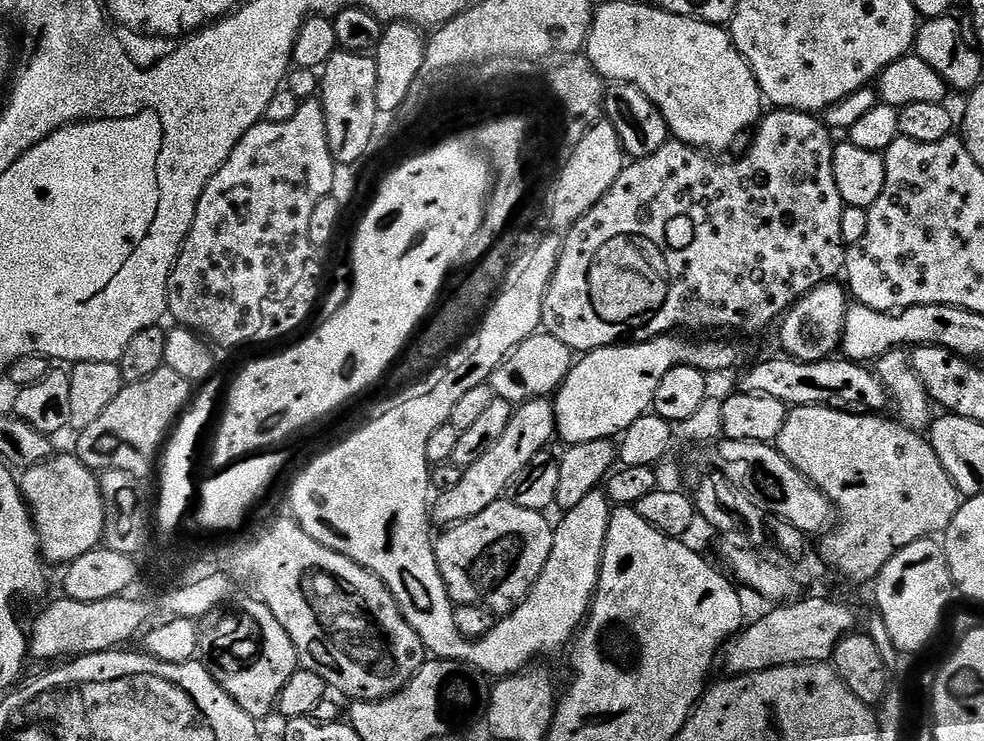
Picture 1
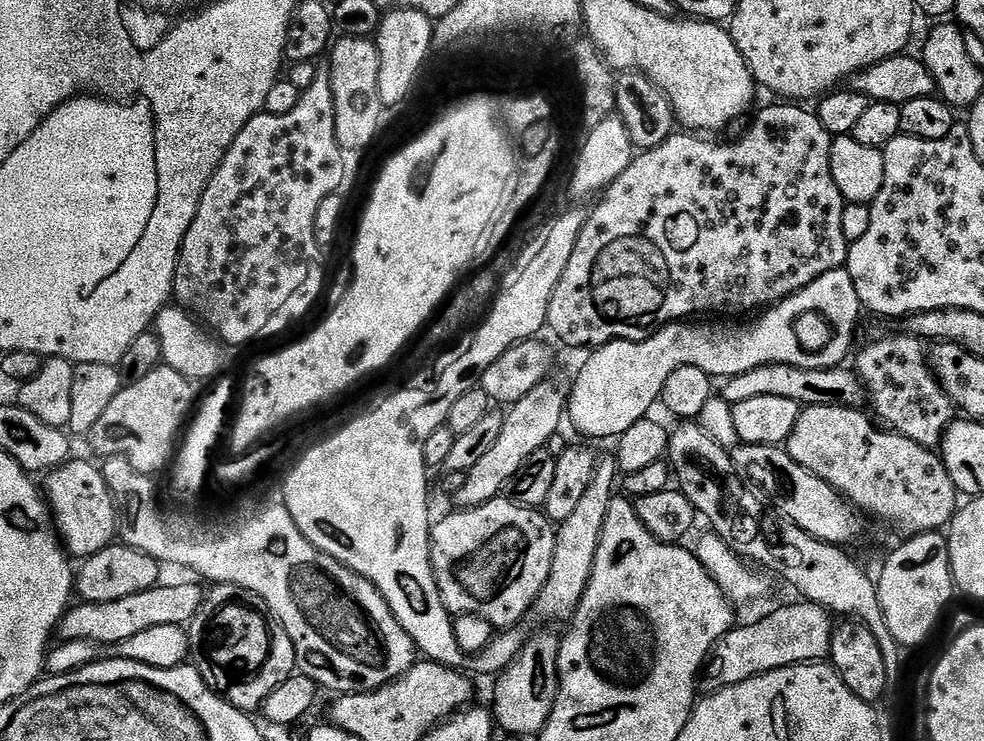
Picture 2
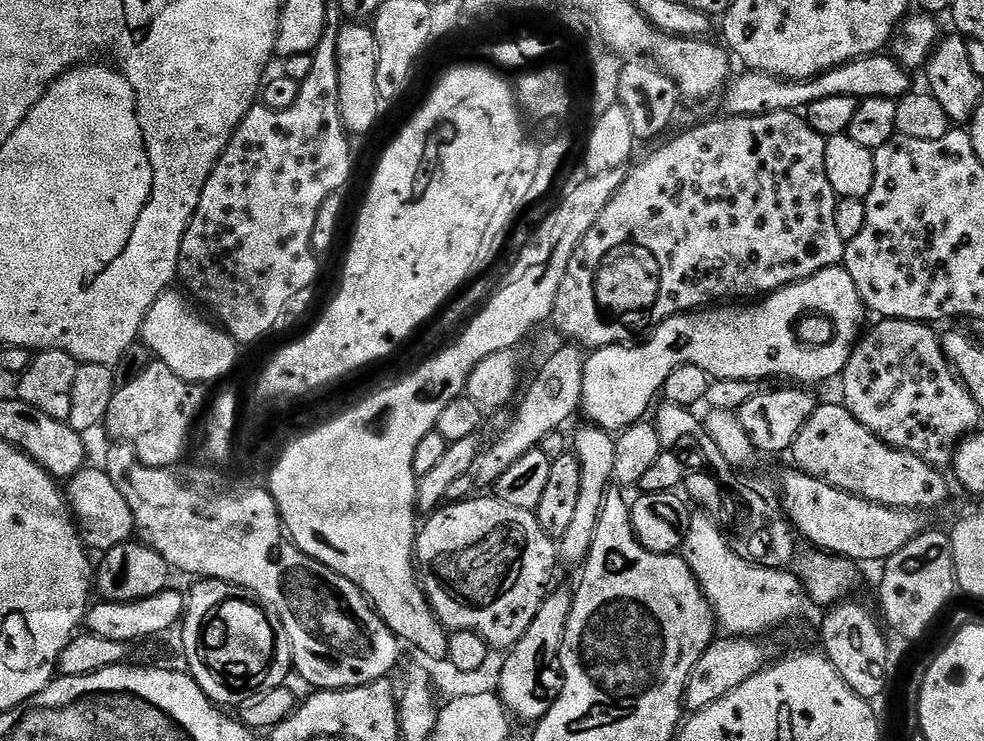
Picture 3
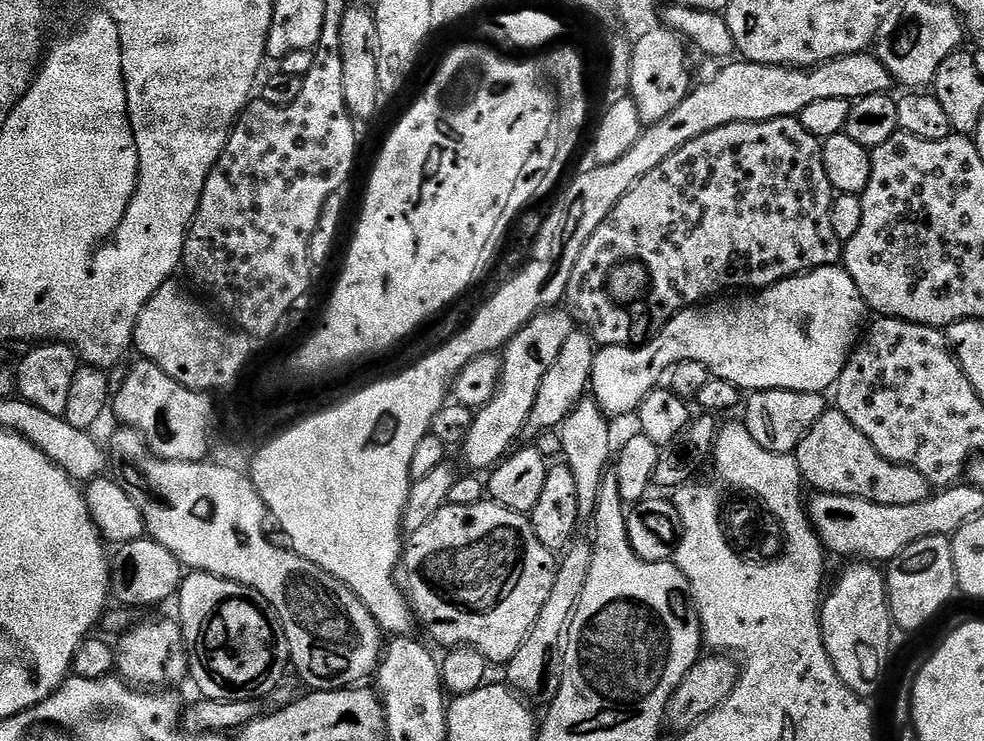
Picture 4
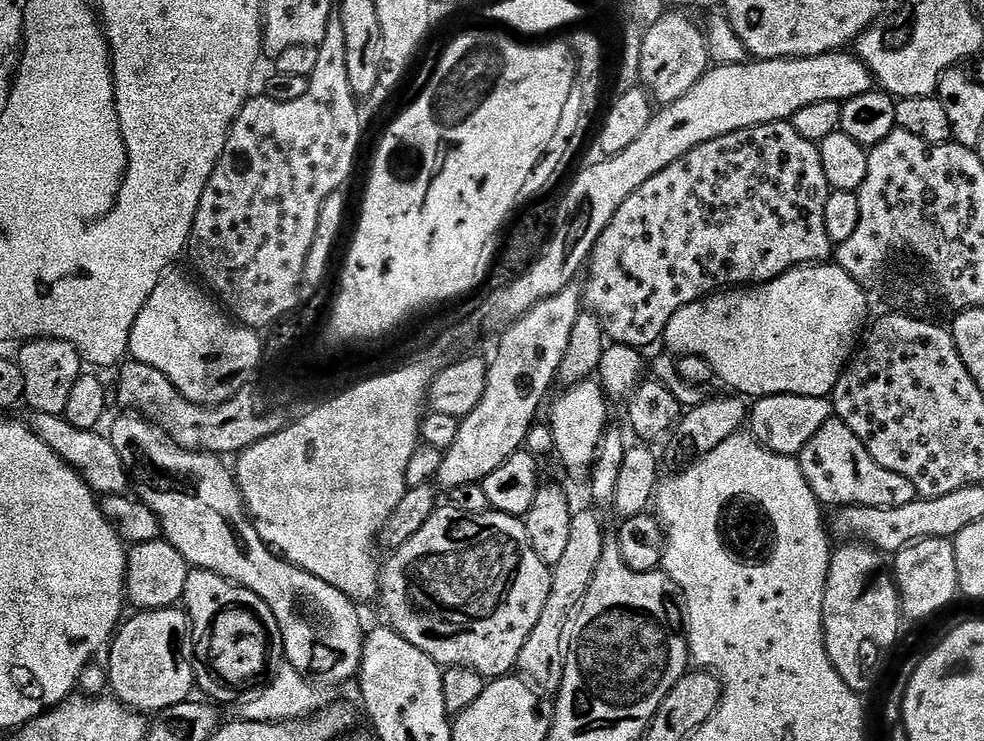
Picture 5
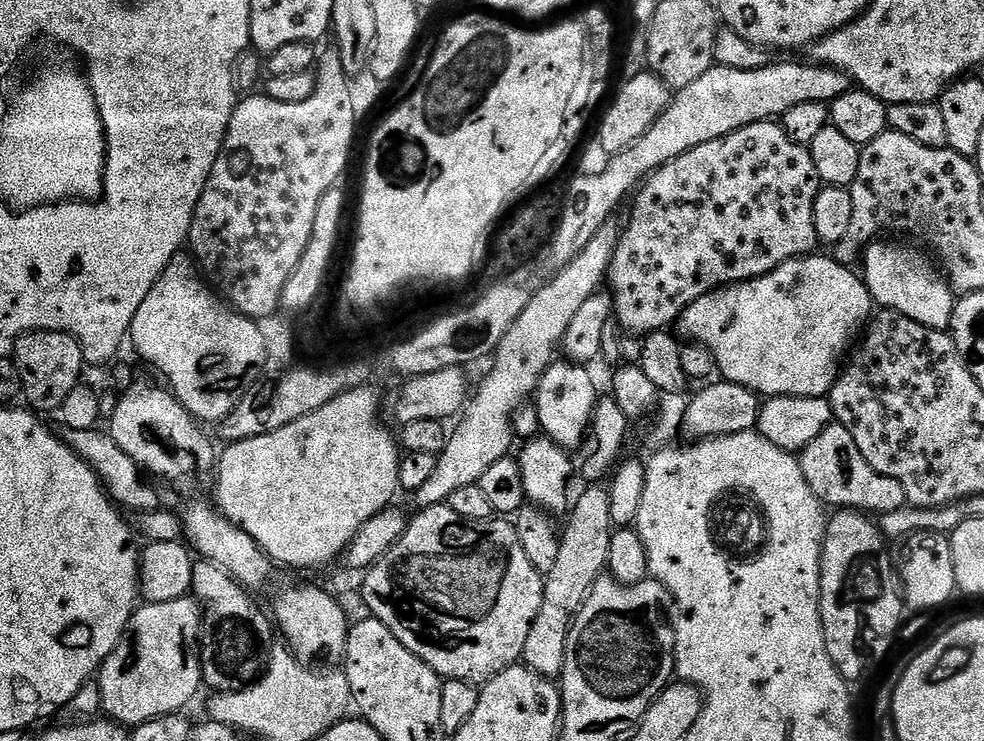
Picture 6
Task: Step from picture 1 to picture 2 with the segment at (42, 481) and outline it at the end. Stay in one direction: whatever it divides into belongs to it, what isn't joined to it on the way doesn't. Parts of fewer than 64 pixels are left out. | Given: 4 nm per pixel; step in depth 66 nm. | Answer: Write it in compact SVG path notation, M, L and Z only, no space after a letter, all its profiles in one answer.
M69 459L61 468L55 468L47 473L45 484L42 484L42 492L46 497L46 503L50 509L50 515L54 521L54 527L66 549L69 557L87 558L98 554L101 550L113 543L118 536L118 513L116 503L112 497L110 486L106 486L106 478L99 467L96 468L88 460Z

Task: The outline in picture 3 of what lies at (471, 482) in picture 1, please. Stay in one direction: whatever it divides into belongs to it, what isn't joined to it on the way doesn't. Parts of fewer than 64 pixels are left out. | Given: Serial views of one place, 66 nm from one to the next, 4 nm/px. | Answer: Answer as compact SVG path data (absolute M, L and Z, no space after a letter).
M574 344L558 349L541 368L538 376L521 400L510 424L503 430L498 440L485 449L474 469L477 481L488 486L507 472L520 458L534 447L539 447L546 434L559 431L580 409L582 378L584 377L585 353Z

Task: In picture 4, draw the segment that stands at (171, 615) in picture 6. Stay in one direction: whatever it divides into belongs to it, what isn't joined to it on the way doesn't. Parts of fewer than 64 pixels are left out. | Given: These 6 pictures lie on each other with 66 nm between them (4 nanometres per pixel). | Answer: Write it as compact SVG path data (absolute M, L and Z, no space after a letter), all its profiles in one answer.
M175 619L148 620L145 624L137 623L119 637L120 645L114 648L114 668L121 680L139 690L168 690L171 684L180 684L188 676L188 648L184 645L184 631Z

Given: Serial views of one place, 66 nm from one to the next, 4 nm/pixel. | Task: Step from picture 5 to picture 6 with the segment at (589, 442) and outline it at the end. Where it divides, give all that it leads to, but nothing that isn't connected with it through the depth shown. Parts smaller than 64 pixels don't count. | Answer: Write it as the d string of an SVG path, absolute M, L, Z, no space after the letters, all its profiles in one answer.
M560 358L549 366L536 387L534 407L538 414L540 432L559 448L573 450L589 435L598 393L596 380L588 371L587 367Z

